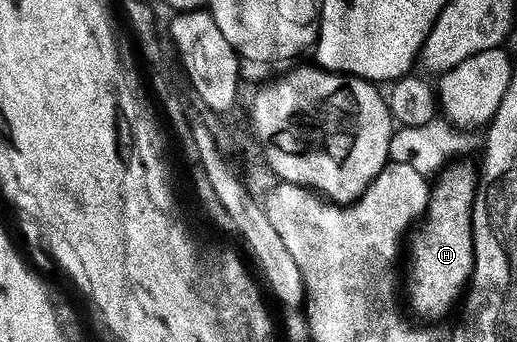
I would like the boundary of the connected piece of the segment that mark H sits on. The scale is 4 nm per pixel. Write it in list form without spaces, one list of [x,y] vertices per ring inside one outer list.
[[[458,161],[443,166],[433,179],[426,213],[408,238],[410,263],[404,266],[404,298],[410,301],[409,313],[418,320],[444,317],[453,308],[454,301],[456,306],[463,297],[470,275],[474,273],[474,233],[468,214],[474,211],[480,174],[475,163],[473,166],[470,162]]]

